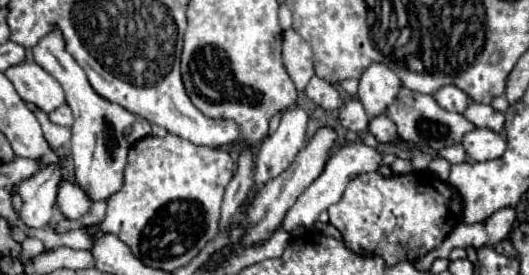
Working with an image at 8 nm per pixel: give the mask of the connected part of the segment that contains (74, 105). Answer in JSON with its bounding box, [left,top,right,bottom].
[32,28,136,200]

